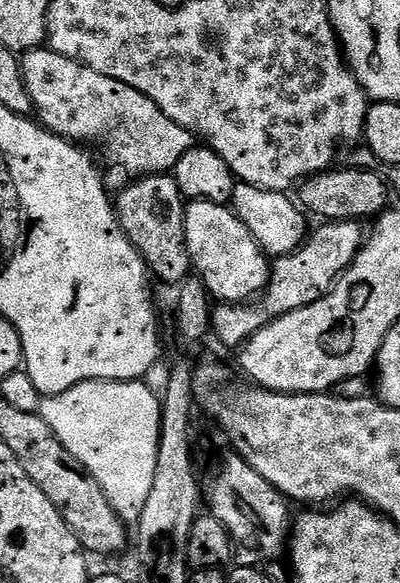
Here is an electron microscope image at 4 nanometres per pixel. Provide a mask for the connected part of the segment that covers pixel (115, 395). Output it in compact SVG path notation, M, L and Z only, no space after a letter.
M143 380L83 381L56 397L44 397L39 411L66 451L70 451L70 455L83 463L84 468L92 474L92 480L100 486L105 499L112 504L112 510L125 523L139 522L146 507L146 498L150 495L150 486L154 483L154 467L158 463L162 401L144 384Z

